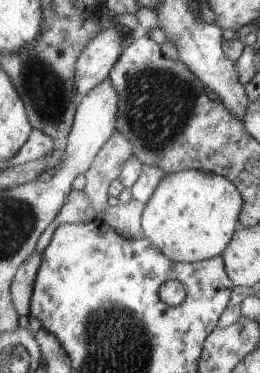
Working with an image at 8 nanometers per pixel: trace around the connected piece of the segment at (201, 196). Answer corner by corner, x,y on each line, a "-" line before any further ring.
186,169
167,174
146,203
142,219
146,238
153,242
168,258
179,263
197,263
223,256
233,240
234,233
240,229
241,212
244,208
241,190
225,176
198,169

